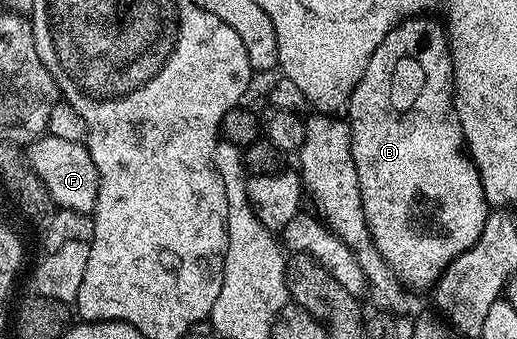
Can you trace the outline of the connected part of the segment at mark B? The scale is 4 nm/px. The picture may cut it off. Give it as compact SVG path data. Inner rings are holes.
M437 17L404 19L385 34L379 49L375 49L375 53L371 53L371 61L367 65L359 85L355 85L347 108L347 120L353 138L354 161L358 167L359 189L362 190L363 213L366 214L370 235L378 247L379 253L385 259L385 263L390 266L401 283L409 289L411 287L432 288L441 275L448 270L450 263L476 244L480 234L483 233L483 225L491 210L483 193L483 181L465 146L465 134L459 125L459 117L453 104L453 58L449 52L449 32L440 18L433 18Z

